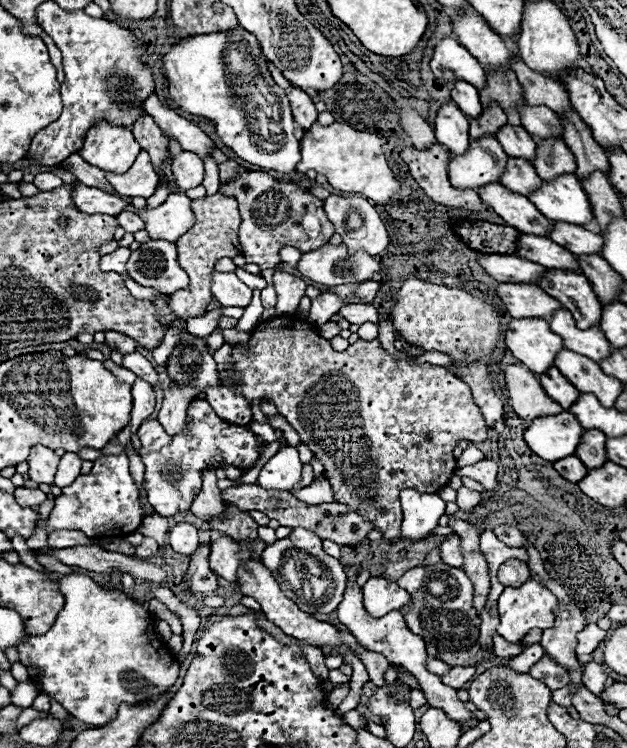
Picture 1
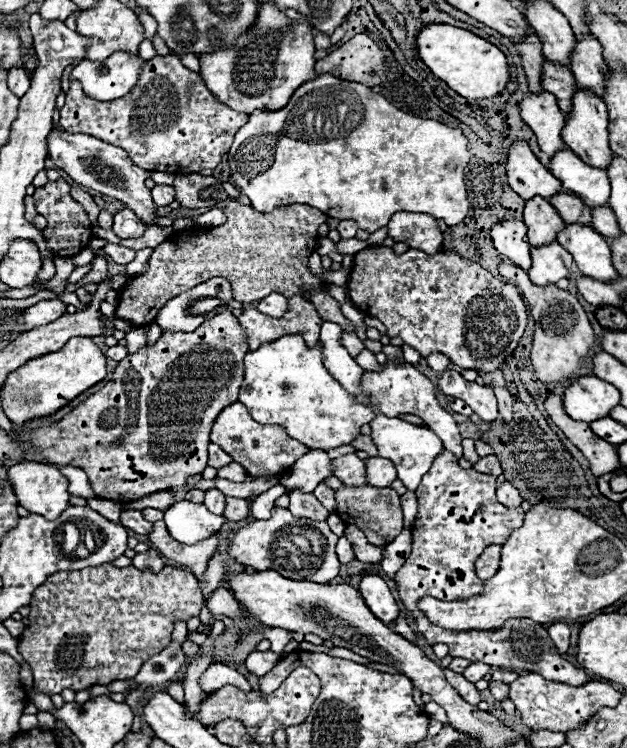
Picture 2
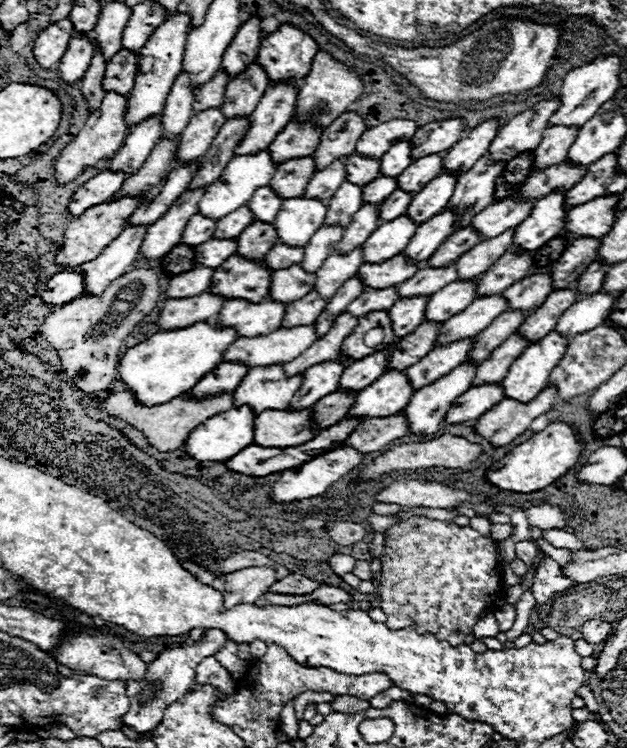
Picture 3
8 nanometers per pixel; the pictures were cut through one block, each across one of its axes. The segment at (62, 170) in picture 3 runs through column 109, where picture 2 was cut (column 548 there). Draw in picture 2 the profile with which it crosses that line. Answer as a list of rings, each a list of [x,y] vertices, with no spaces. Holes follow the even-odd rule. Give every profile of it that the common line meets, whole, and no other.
[[[528,94],[520,102],[520,114],[524,122],[534,130],[542,152],[546,152],[550,158],[566,148],[562,140],[566,114],[558,108],[554,94]]]

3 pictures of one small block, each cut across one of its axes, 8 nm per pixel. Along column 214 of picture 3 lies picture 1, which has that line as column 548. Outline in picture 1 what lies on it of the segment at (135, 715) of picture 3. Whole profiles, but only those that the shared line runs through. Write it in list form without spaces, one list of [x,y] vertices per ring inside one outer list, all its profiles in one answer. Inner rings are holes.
[[[568,604],[556,610],[556,624],[554,628],[544,630],[546,634],[546,652],[564,668],[574,668],[578,670],[580,664],[576,660],[576,634],[584,630],[584,614],[578,606]]]

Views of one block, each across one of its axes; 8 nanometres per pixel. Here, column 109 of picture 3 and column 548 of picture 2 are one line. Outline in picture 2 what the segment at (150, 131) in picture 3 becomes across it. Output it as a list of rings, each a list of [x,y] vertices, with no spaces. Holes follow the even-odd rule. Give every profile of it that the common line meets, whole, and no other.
[[[560,150],[560,154],[550,160],[548,170],[562,180],[562,190],[566,194],[582,198],[590,208],[608,206],[610,180],[606,172],[588,166],[572,150]]]

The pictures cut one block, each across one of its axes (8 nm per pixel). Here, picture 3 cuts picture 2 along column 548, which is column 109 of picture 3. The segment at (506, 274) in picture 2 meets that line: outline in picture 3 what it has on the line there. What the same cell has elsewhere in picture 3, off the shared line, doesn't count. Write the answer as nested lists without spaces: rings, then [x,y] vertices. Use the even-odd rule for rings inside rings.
[[[134,268],[114,280],[100,296],[80,296],[46,316],[40,334],[58,352],[66,378],[82,392],[100,392],[118,374],[120,346],[130,330],[160,302],[160,280],[156,272]],[[104,324],[104,326],[102,326]]]

